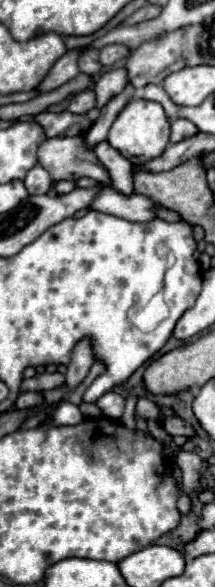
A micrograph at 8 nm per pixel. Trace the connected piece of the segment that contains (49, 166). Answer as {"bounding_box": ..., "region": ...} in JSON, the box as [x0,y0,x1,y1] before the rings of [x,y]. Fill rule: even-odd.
{"bounding_box":[38,136,110,184],"region":[[[82,136],[74,138],[48,138],[38,148],[38,164],[46,168],[52,180],[72,180],[76,182],[82,176],[94,178],[100,184],[110,184],[106,168],[100,164],[96,154],[90,150]],[[80,160],[80,164],[74,164]]]}

